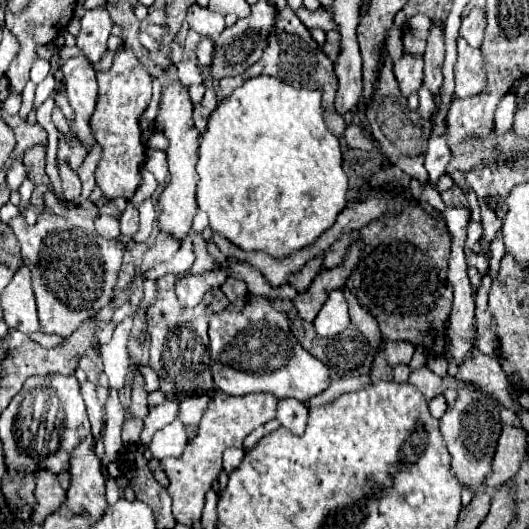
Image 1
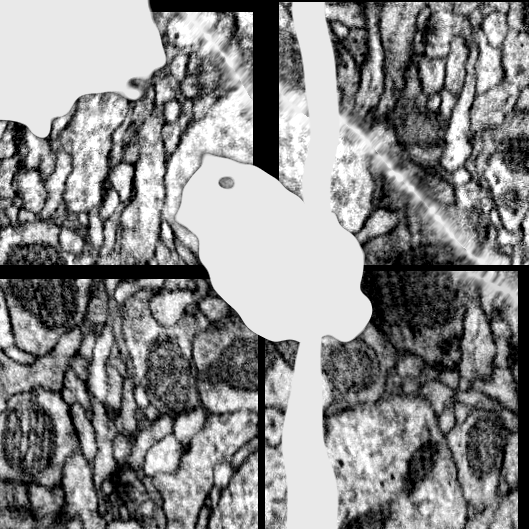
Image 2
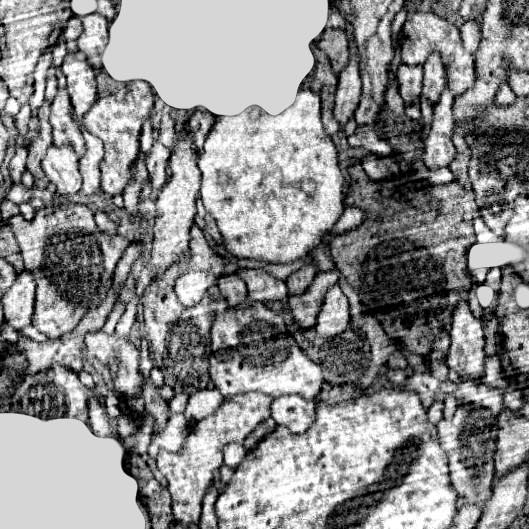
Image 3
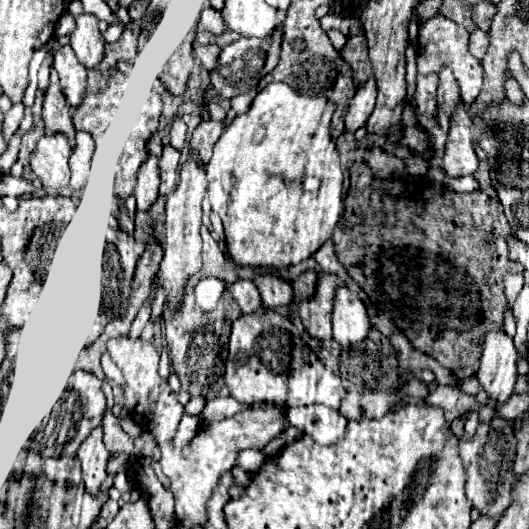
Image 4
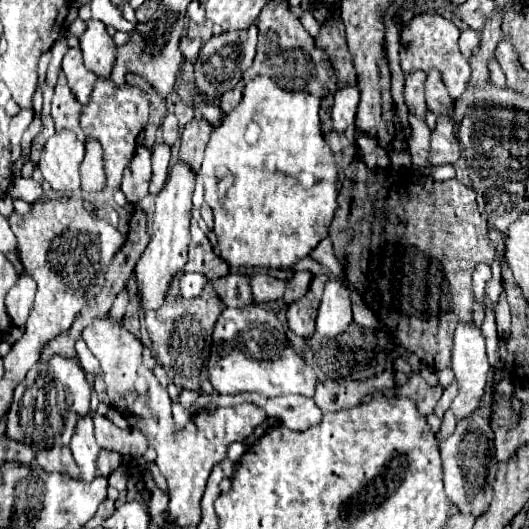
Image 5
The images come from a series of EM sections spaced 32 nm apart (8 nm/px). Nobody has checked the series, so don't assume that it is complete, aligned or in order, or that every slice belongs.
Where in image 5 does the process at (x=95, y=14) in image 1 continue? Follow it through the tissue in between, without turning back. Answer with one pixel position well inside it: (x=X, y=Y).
(x=99, y=49)

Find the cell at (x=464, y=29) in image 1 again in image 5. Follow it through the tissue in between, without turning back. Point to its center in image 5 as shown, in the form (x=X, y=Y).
(x=469, y=40)

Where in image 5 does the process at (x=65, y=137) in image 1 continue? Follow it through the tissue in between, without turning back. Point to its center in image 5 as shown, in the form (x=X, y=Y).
(x=66, y=110)

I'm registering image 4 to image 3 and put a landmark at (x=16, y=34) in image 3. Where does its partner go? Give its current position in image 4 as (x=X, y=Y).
(x=9, y=31)

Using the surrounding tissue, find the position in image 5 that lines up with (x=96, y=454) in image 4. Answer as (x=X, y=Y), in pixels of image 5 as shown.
(x=88, y=451)

